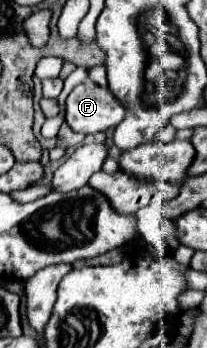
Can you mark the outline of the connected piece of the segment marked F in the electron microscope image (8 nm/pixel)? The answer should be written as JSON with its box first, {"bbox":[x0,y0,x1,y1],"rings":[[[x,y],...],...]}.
{"bbox":[66,81,124,133],"rings":[[[84,81],[66,97],[66,123],[76,133],[98,133],[116,127],[124,119],[122,103],[104,87]]]}

